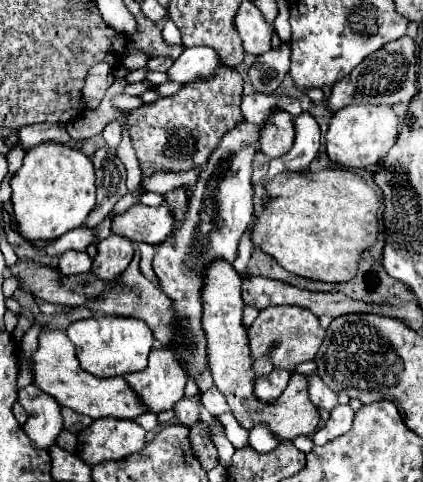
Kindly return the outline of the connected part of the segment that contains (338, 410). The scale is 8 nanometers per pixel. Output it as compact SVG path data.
M335 406L329 412L329 420L325 422L325 426L321 426L313 434L313 442L315 444L327 444L329 440L335 440L335 438L343 436L345 432L351 430L353 416L355 416L355 412L349 406Z

